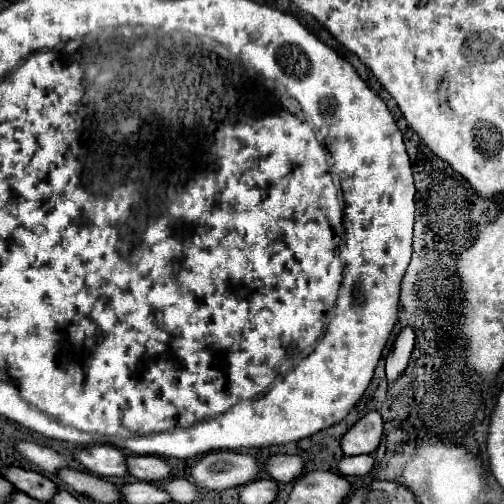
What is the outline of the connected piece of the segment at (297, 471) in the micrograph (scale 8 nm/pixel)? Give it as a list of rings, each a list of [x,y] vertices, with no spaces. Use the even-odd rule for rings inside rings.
[[[278,454],[268,460],[264,470],[278,482],[288,484],[296,480],[304,472],[304,458],[302,456],[288,456],[288,454]]]

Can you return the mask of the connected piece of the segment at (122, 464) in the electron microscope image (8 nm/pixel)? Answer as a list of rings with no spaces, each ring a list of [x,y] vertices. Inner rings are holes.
[[[96,444],[90,448],[82,448],[76,452],[76,458],[82,462],[82,466],[96,474],[96,476],[128,476],[128,462],[122,450],[110,446],[110,444]]]

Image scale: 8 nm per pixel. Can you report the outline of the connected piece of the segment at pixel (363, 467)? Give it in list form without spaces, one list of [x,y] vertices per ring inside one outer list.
[[[360,454],[360,456],[344,456],[338,462],[338,472],[342,476],[364,476],[374,468],[374,456]]]

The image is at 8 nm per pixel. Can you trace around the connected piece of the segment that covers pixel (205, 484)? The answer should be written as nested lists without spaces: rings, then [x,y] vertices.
[[[220,450],[220,452],[210,452],[202,460],[198,460],[192,466],[190,474],[196,486],[220,492],[256,480],[260,470],[262,466],[256,456],[232,450]]]

